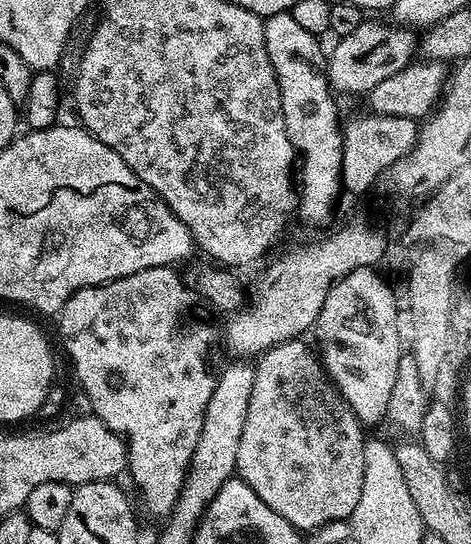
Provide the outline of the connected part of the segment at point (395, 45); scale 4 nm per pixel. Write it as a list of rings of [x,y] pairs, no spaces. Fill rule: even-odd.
[[[365,21],[357,25],[356,31],[349,33],[349,37],[338,37],[334,40],[335,48],[332,51],[330,48],[325,59],[327,79],[331,82],[332,91],[344,91],[347,95],[369,93],[373,85],[381,85],[385,77],[401,73],[401,69],[412,63],[417,55],[416,32],[406,25],[388,23]]]

